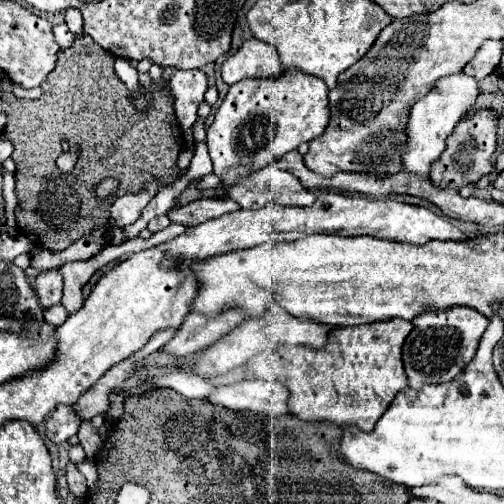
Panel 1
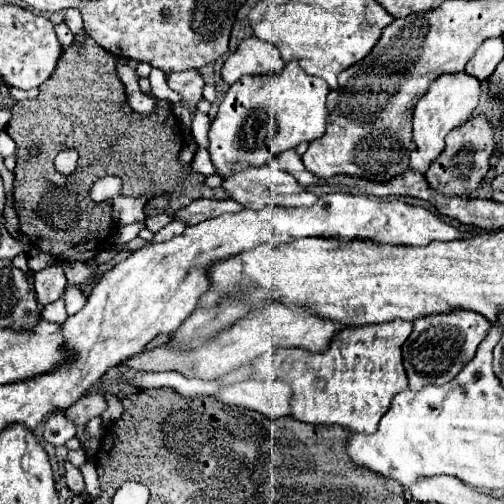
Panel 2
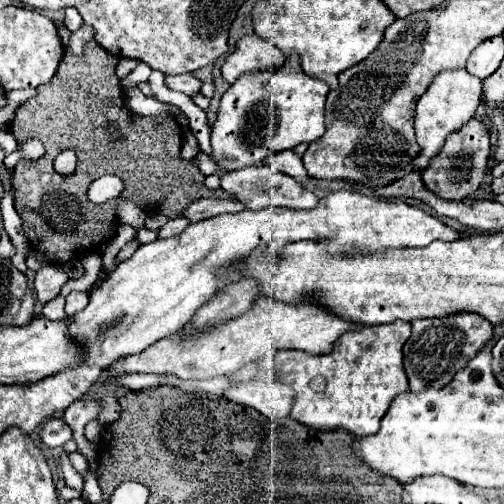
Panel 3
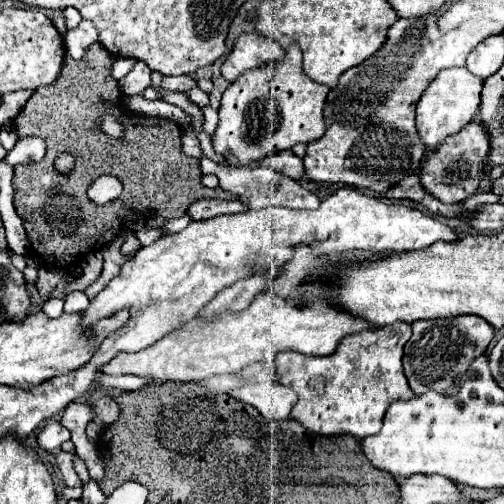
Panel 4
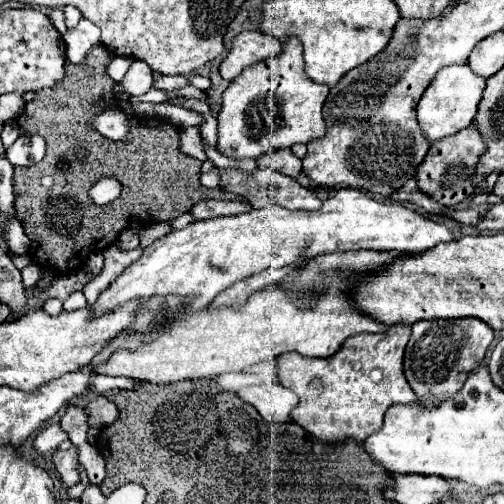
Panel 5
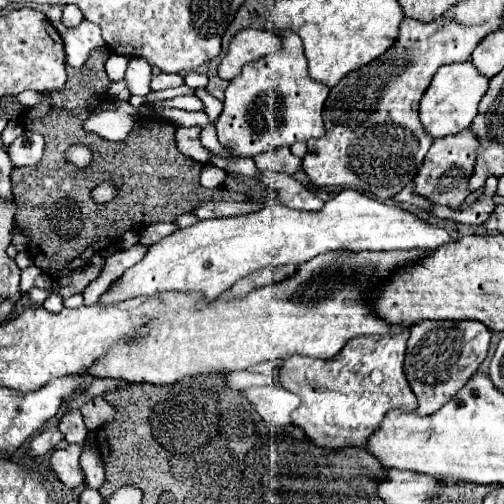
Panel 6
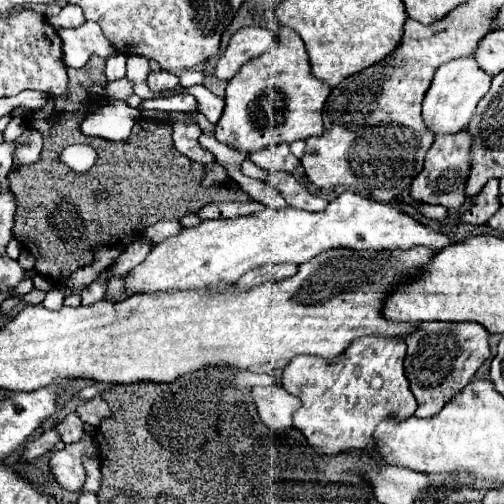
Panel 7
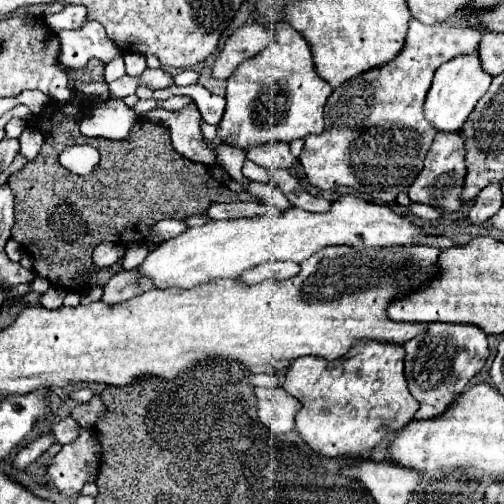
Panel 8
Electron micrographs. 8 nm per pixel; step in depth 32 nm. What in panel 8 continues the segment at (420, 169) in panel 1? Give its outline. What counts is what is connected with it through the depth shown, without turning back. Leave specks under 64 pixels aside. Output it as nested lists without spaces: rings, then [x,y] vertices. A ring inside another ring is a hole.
[[[476,52],[466,54],[466,56],[458,56],[456,60],[442,64],[436,70],[432,86],[426,96],[424,118],[436,128],[436,132],[458,132],[462,128],[462,124],[468,120],[476,102],[490,88],[490,82],[492,82],[492,76],[482,70],[482,66],[478,64]]]

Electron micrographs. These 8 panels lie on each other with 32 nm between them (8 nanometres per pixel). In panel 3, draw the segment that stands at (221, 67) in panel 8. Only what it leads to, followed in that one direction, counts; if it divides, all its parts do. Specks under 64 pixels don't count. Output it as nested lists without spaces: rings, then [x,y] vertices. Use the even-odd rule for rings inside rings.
[[[250,34],[244,36],[238,42],[236,50],[226,58],[222,66],[222,76],[226,82],[234,84],[242,74],[260,70],[278,70],[280,64],[284,64],[280,48],[276,48],[272,42],[256,34]]]

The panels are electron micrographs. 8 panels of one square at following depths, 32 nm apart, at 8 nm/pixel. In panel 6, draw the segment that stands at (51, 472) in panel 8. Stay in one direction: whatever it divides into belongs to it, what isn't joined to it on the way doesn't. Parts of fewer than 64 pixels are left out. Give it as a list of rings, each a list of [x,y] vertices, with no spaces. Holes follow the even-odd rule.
[[[70,444],[66,450],[54,450],[54,454],[50,458],[52,470],[58,474],[60,482],[66,488],[76,488],[84,480],[84,472],[82,472],[82,468],[78,464],[80,450],[82,450],[82,446]]]

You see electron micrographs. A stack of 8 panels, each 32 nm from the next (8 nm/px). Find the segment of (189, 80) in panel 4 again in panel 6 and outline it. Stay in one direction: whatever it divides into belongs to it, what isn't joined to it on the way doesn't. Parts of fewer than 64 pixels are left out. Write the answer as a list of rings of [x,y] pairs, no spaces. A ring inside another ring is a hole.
[[[156,74],[152,76],[152,90],[162,90],[162,88],[178,88],[184,84],[184,78],[180,74]]]

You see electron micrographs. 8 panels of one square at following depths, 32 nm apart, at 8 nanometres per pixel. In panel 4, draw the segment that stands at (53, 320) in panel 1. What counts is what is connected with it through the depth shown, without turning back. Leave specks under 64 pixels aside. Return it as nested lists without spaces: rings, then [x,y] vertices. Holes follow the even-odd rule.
[[[50,298],[50,300],[46,300],[42,312],[48,318],[60,318],[64,314],[64,300],[62,298]]]

